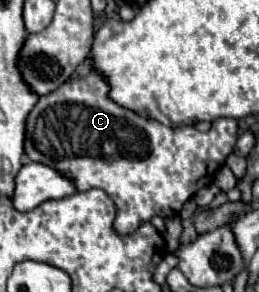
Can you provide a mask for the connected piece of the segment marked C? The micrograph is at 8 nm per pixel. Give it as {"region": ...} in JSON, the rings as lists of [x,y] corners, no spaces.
{"region":[[[92,69],[88,75],[78,77],[74,81],[66,81],[56,91],[42,95],[28,115],[24,149],[32,161],[50,165],[60,173],[68,175],[76,183],[78,191],[86,191],[92,187],[104,189],[118,207],[114,229],[124,235],[132,233],[140,223],[150,221],[154,215],[178,215],[182,205],[200,187],[212,183],[216,171],[226,163],[228,155],[232,155],[234,151],[238,139],[238,121],[220,117],[212,121],[212,127],[206,133],[200,133],[194,127],[172,129],[118,105],[108,97],[108,93],[108,81],[104,79],[104,75],[100,75],[100,71]]]}

